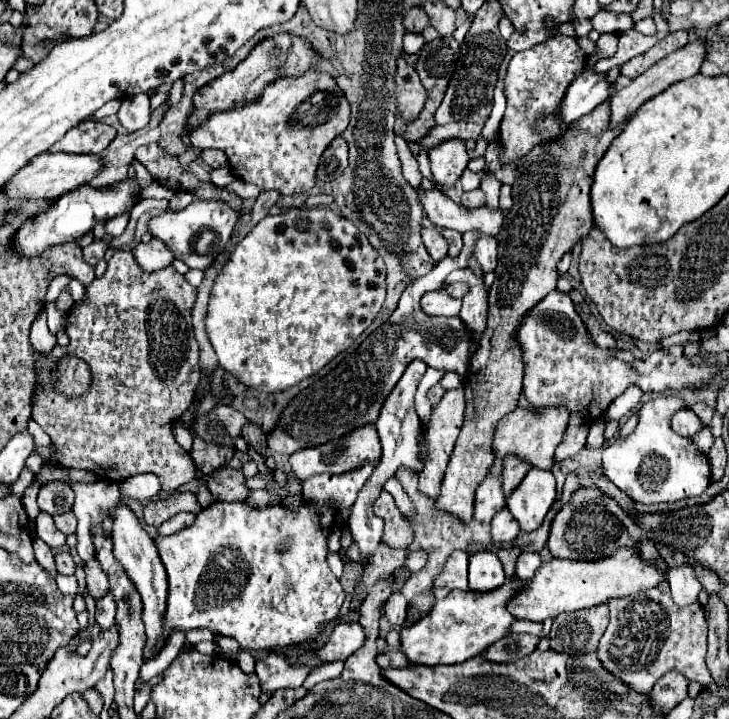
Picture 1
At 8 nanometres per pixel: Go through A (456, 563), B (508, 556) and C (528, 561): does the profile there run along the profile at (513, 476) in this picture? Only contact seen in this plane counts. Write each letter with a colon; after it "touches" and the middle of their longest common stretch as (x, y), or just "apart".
A: apart
B: apart
C: apart

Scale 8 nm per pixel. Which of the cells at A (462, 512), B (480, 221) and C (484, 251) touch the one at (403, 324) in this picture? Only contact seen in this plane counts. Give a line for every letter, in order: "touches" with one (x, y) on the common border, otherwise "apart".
A: touches (468, 364)
B: touches (472, 230)
C: touches (474, 243)

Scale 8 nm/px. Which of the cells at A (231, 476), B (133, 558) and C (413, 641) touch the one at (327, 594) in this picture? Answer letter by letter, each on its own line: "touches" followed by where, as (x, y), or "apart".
A: touches (230, 501)
B: touches (167, 586)
C: apart

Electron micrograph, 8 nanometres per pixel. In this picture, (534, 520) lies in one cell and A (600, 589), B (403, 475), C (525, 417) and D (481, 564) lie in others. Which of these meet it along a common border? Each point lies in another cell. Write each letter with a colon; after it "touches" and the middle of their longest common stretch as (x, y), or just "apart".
A: apart
B: apart
C: touches (540, 468)
D: apart

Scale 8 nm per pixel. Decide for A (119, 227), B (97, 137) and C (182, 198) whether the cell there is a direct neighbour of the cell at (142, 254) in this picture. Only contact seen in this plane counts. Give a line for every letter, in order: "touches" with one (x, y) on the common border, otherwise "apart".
A: apart
B: apart
C: apart

